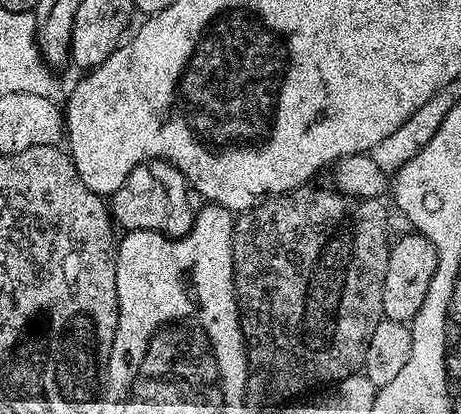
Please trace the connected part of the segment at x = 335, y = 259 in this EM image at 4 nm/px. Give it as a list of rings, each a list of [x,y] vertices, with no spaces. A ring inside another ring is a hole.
[[[303,185],[285,195],[263,198],[255,202],[250,210],[241,212],[235,218],[232,241],[234,292],[238,298],[242,335],[246,338],[246,389],[251,396],[274,395],[279,391],[282,395],[290,395],[286,397],[298,397],[301,396],[298,395],[301,391],[306,391],[309,387],[318,387],[321,383],[337,385],[340,380],[359,374],[365,368],[368,341],[372,341],[372,332],[376,330],[374,323],[380,325],[383,317],[378,314],[378,291],[370,291],[370,315],[350,315],[350,307],[346,307],[346,303],[358,303],[358,299],[350,299],[350,291],[342,291],[342,287],[338,287],[338,283],[342,283],[342,279],[338,279],[338,275],[342,275],[342,251],[346,251],[346,247],[342,247],[342,243],[346,243],[346,235],[342,235],[342,231],[346,231],[346,227],[342,227],[342,211],[346,211],[346,203],[342,203],[342,199],[334,199],[329,189],[317,191],[314,185]]]

